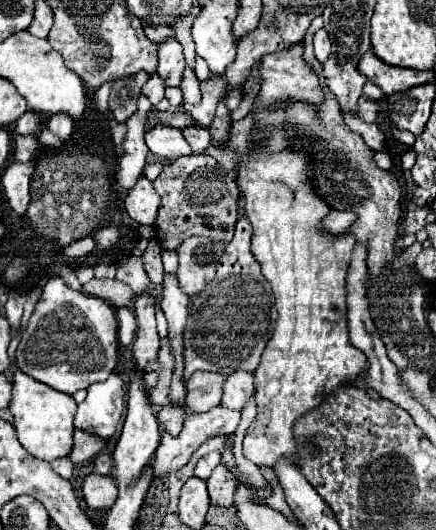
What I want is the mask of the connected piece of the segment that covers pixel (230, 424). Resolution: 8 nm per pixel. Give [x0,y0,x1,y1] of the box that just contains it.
[149,405,241,479]

